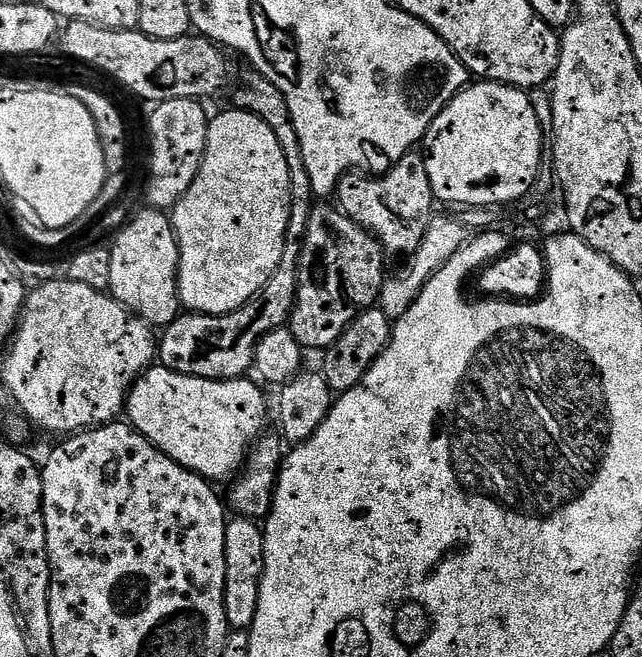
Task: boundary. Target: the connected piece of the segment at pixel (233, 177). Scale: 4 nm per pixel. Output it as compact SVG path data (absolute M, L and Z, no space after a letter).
M231 110L208 121L208 141L197 177L176 207L171 209L172 229L180 251L181 305L189 313L224 316L250 302L280 269L290 218L290 170L286 154L270 126L252 112Z

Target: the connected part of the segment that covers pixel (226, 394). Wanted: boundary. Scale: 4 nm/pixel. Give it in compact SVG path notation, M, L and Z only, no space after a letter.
M153 366L146 368L132 384L126 401L126 420L159 452L164 452L174 462L204 477L205 481L227 481L241 471L250 449L261 439L260 431L268 420L268 404L264 401L263 390L252 378L211 380L178 374L163 366Z

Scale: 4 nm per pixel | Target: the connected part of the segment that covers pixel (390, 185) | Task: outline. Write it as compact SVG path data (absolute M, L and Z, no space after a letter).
M416 150L407 152L397 164L392 165L389 172L343 176L336 187L334 200L341 212L346 213L355 224L362 226L376 238L389 257L411 258L418 250L418 246L422 246L422 238L426 238L426 230L434 215L434 209L432 209L434 197L430 186L430 174L426 174L426 162L423 155Z

